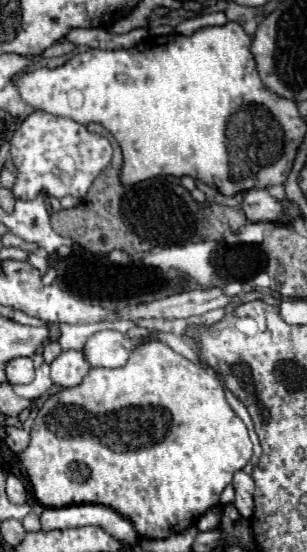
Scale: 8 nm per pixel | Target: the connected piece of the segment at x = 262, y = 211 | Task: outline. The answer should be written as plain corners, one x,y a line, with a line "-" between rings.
248,190
244,194
244,202
242,202
242,210
248,216
248,220
256,222
256,220
264,220
264,222
274,222
280,216
284,216
284,198
272,196
268,190

